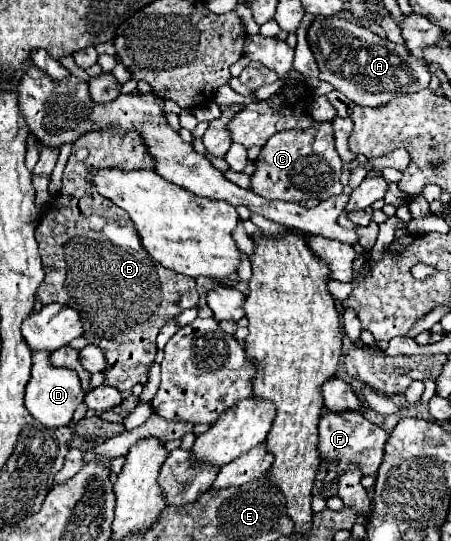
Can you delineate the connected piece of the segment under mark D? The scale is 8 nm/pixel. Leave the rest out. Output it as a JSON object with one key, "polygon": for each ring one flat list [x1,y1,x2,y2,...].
{"polygon":[[49,351,33,353,33,369,25,391,25,407,41,425,49,429,67,427,73,421,73,413,83,403,83,399,85,391,81,391,81,381,75,371,53,367,49,363]]}

